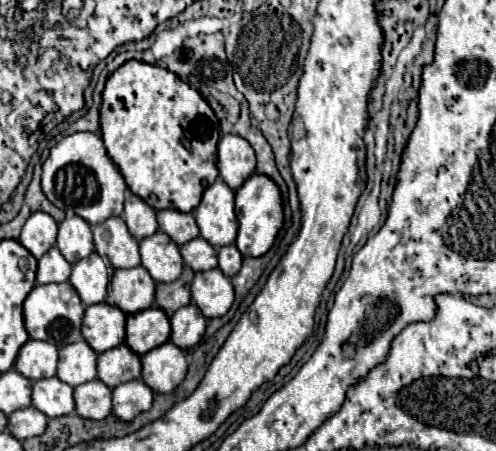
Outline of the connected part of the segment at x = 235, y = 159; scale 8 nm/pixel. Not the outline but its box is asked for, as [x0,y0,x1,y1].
[218,135,256,189]

